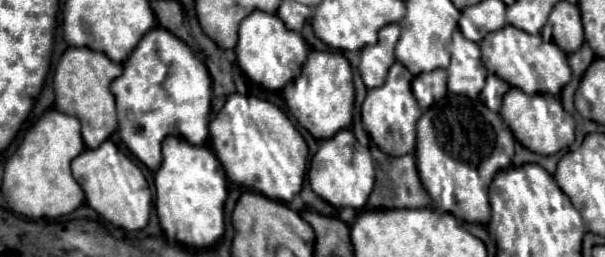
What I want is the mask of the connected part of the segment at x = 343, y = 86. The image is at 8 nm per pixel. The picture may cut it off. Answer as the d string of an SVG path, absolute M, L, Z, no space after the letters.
M312 50L302 68L302 74L282 90L286 106L292 116L314 136L314 138L330 138L334 132L350 128L352 110L354 110L354 84L352 70L348 60L342 54L318 52Z

